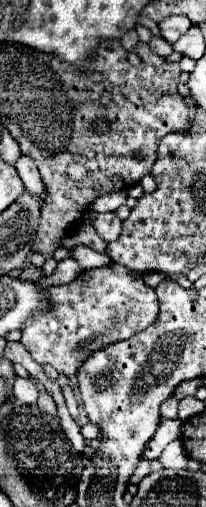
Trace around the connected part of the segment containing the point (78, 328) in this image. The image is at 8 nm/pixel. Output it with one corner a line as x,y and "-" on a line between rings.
118,263
86,269
72,283
50,287
48,291
52,291
52,303
56,303
56,307
52,307
48,315
36,315
36,319
20,327
20,341
40,365
50,363
58,373
68,375
74,391
78,389
76,371
90,353
110,343
130,339
154,323
160,313
154,289
148,287
142,277
132,279
130,269

